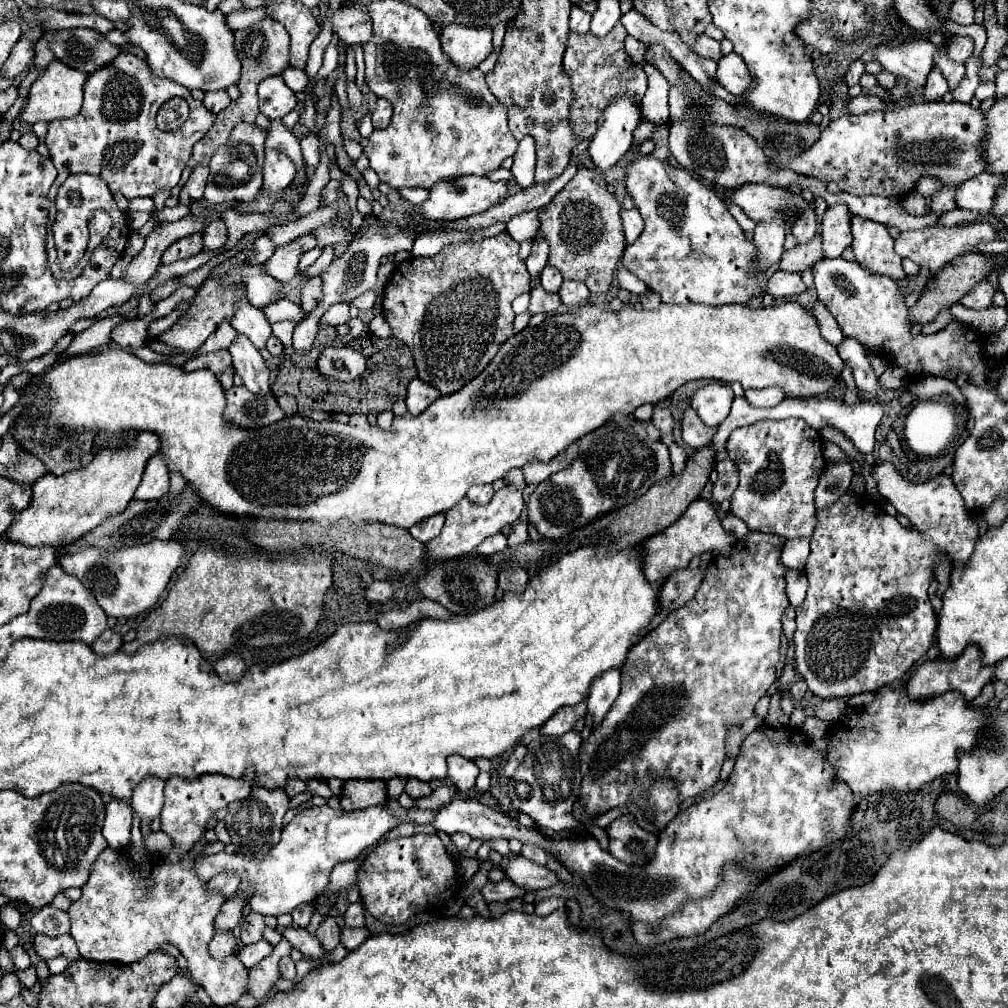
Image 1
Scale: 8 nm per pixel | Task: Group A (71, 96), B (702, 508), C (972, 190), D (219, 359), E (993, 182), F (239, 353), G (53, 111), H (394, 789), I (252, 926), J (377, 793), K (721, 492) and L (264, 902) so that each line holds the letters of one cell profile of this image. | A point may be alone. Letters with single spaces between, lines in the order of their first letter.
A G
B
C E
D
F
H
I
J
K
L

